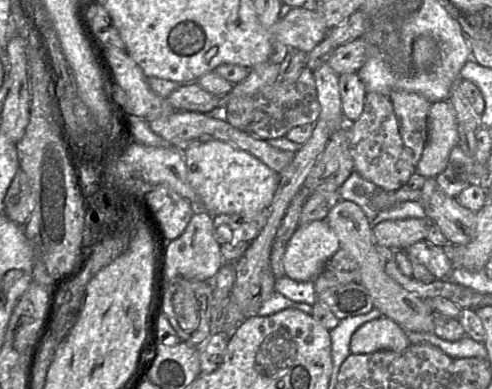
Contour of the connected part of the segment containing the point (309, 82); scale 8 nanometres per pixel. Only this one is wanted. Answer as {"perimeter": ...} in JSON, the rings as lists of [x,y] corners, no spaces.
{"perimeter":[[[306,66],[293,82],[279,77],[271,84],[261,87],[253,96],[254,111],[245,132],[263,139],[284,137],[292,128],[304,124],[315,124],[320,116],[314,73]]]}

